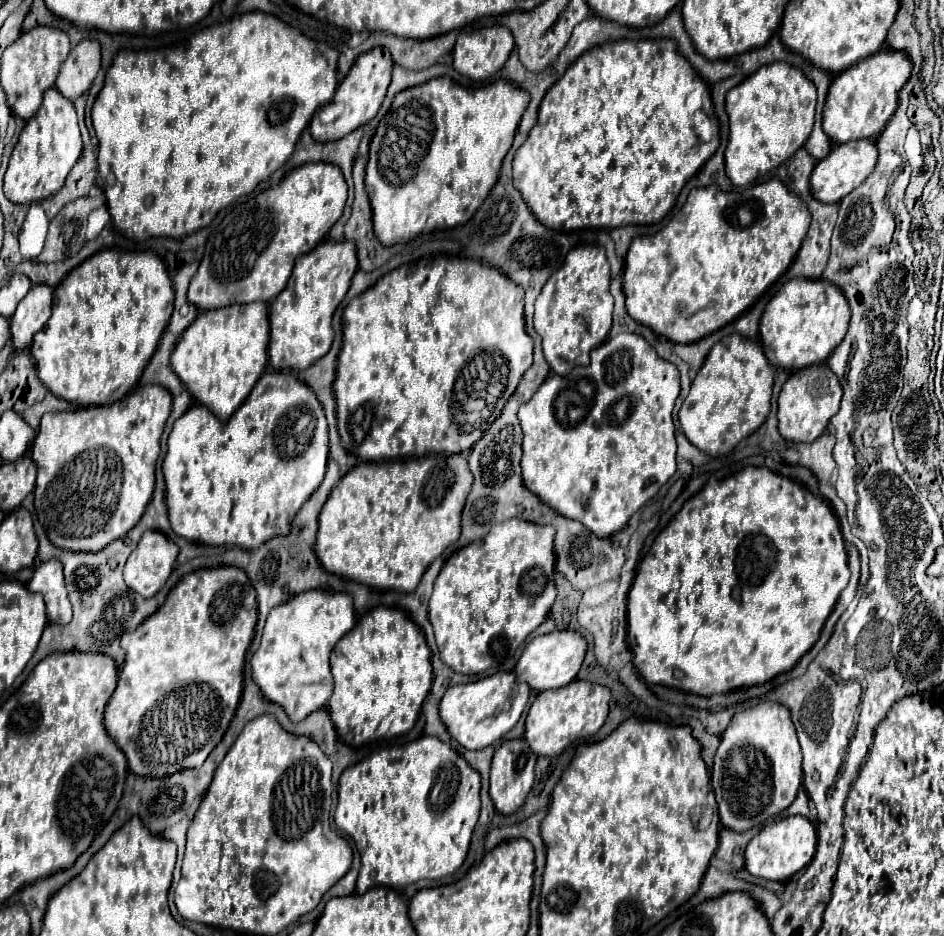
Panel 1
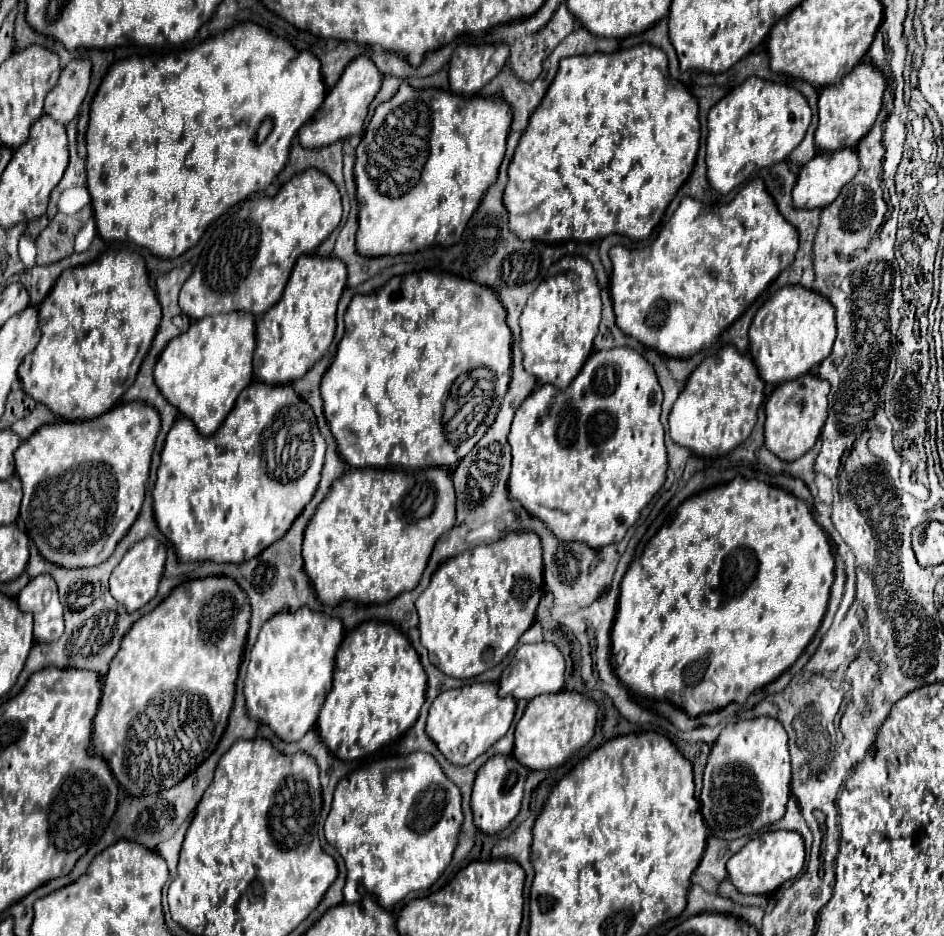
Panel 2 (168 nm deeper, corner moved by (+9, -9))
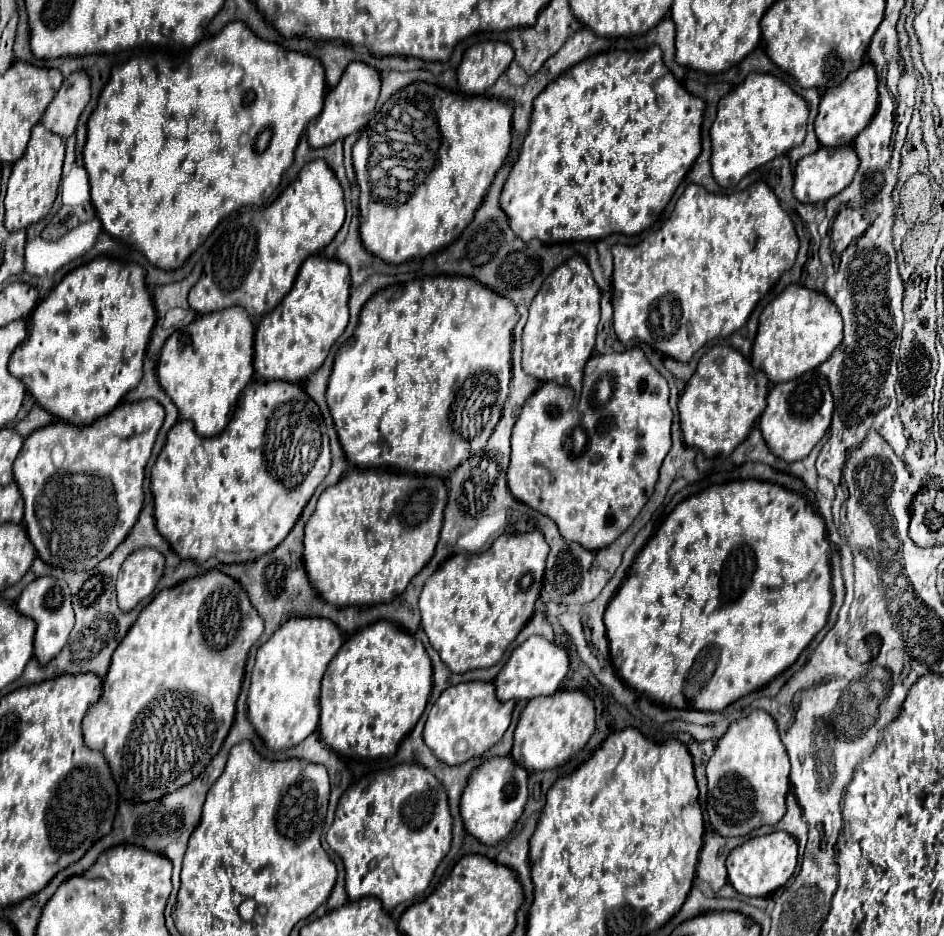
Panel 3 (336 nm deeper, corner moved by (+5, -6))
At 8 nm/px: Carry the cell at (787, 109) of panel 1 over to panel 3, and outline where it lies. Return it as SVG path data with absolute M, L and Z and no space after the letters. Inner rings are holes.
M752 72L718 102L718 114L710 130L712 176L724 188L736 186L748 172L786 154L806 136L808 104L786 82L772 74Z

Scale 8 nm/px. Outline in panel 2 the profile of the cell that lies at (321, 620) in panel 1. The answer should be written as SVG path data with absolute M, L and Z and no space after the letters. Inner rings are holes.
M308 607L270 617L250 653L244 679L248 715L266 723L282 741L300 741L316 725L316 717L332 689L334 655L342 637L344 625L340 619Z

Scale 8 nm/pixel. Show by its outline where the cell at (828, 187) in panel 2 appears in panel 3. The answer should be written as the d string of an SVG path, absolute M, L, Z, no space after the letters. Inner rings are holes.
M840 146L840 148L820 148L810 156L804 156L794 170L794 196L798 202L804 204L816 204L816 202L826 202L840 190L844 190L854 174L858 170L858 156L854 154L852 146Z

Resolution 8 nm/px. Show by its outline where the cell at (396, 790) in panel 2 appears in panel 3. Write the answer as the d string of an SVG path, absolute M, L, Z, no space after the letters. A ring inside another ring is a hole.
M400 764L392 770L376 772L370 778L362 778L350 788L338 802L336 818L326 834L330 848L342 858L346 868L346 894L350 900L374 896L382 902L382 908L390 912L400 902L406 902L422 894L444 858L452 842L452 816L448 810L448 798L436 776L420 764Z

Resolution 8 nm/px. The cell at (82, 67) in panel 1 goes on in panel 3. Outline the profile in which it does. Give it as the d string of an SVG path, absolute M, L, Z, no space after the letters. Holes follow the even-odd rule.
M84 70L74 72L68 76L56 94L56 98L50 102L50 106L44 112L44 126L52 130L52 134L58 134L62 140L74 134L78 116L82 114L84 106L90 100L90 78Z

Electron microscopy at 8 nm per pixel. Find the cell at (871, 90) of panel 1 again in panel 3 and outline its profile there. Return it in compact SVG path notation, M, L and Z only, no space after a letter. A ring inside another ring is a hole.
M862 64L858 70L854 70L854 74L850 74L846 78L846 82L842 82L834 90L826 90L826 94L820 102L820 112L814 122L816 136L822 146L834 148L834 146L852 144L854 136L868 126L868 122L872 120L872 116L876 112L876 106L878 106L878 88L876 86L878 86L878 82L876 82L874 66Z

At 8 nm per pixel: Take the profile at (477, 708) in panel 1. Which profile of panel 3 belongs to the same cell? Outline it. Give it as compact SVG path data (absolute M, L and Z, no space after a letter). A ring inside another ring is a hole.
M462 682L446 688L436 704L432 706L426 726L424 726L424 742L432 748L438 760L454 766L462 764L470 758L482 756L488 748L492 748L510 726L514 700L500 702L494 696L492 682Z

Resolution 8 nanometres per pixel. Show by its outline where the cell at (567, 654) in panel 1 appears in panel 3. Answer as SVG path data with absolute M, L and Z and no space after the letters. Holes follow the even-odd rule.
M530 636L526 642L514 648L512 656L498 672L494 680L496 698L500 702L506 702L506 700L532 700L536 696L552 696L556 690L560 690L566 672L568 672L568 654L560 646L548 642L542 636Z

